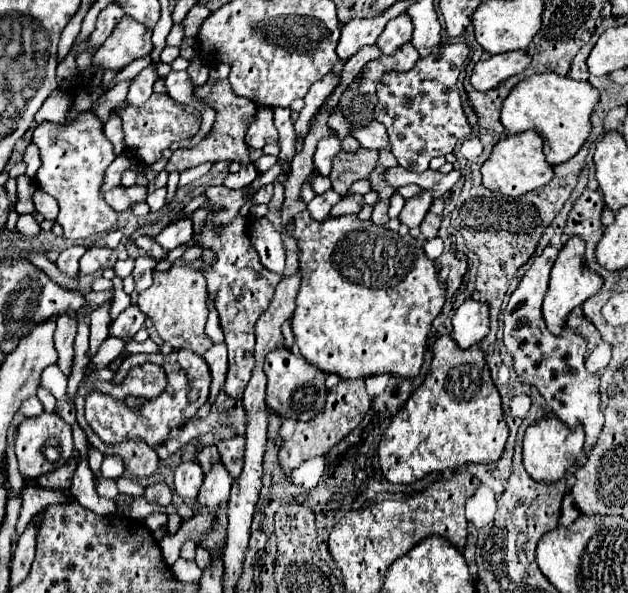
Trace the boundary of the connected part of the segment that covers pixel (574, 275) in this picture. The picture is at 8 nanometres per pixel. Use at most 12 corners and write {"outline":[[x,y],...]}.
{"outline":[[575,235],[551,269],[543,317],[559,333],[603,279],[585,267]]}

